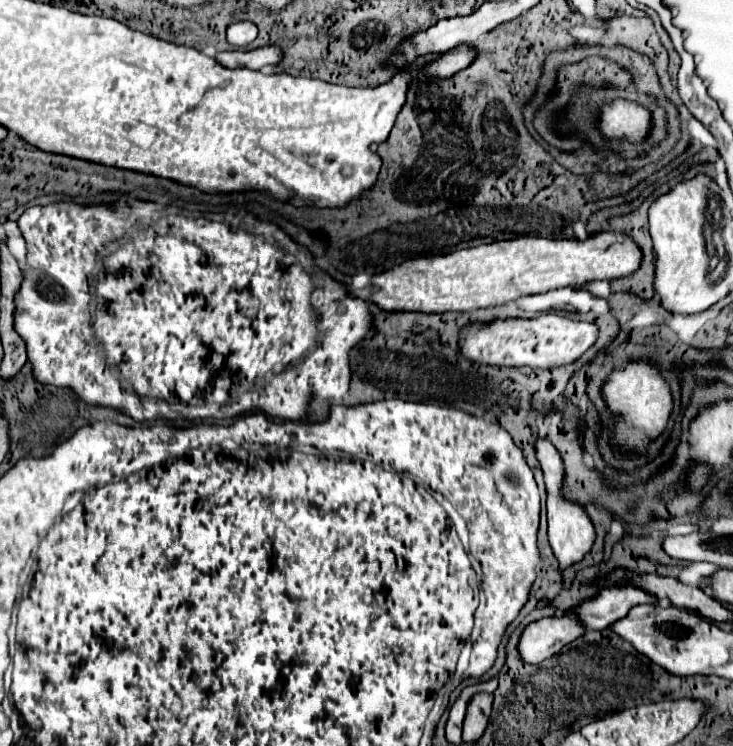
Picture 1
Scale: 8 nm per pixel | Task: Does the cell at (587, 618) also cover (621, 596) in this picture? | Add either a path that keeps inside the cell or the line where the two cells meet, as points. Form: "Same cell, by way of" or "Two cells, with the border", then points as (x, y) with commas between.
Same cell, by way of (585, 615)

